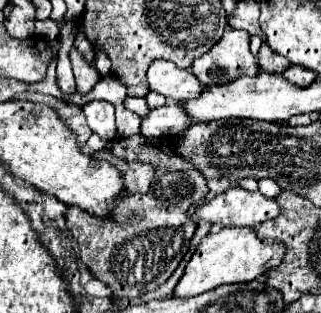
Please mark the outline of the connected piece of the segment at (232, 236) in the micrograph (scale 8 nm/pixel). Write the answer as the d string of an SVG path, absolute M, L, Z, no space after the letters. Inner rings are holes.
M230 227L220 229L218 233L210 233L190 259L184 277L174 289L174 297L194 297L200 293L206 293L214 287L226 285L226 283L248 283L256 277L264 275L266 271L278 267L282 263L284 255L284 243L276 239L260 239L254 229L244 227Z

